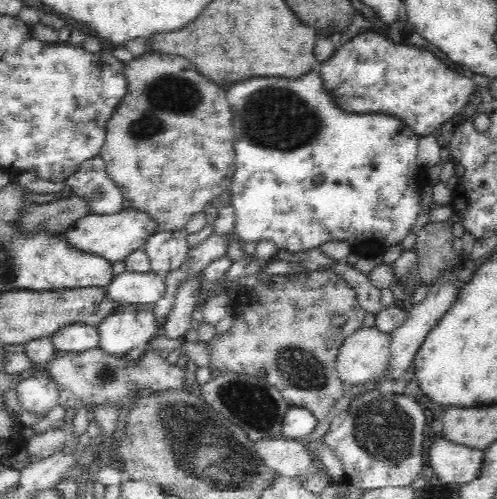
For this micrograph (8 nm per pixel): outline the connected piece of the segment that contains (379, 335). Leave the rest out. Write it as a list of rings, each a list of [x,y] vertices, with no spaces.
[[[375,325],[361,327],[353,331],[342,341],[336,358],[337,375],[339,380],[352,385],[363,384],[368,380],[381,377],[390,366],[391,337],[390,333],[380,331]]]

